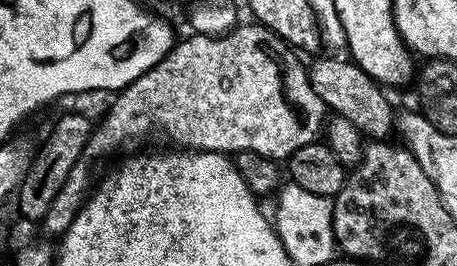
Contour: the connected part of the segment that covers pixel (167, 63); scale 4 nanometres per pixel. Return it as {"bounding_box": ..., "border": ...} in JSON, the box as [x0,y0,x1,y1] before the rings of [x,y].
{"bounding_box":[38,21,326,237],"border":[[[248,21],[248,24],[237,25],[231,31],[227,31],[225,35],[198,35],[189,34],[189,39],[177,42],[166,53],[166,57],[162,57],[162,61],[158,61],[158,65],[154,65],[146,73],[142,73],[142,77],[138,77],[123,91],[115,96],[116,99],[108,107],[108,112],[104,115],[104,120],[98,123],[93,130],[92,135],[86,141],[86,145],[82,149],[82,153],[78,157],[78,161],[74,161],[74,169],[70,169],[66,182],[62,184],[62,189],[58,189],[58,194],[54,196],[54,202],[50,204],[50,209],[46,209],[43,219],[39,220],[38,227],[41,227],[48,235],[56,235],[62,237],[66,233],[66,229],[70,229],[70,225],[74,221],[74,217],[78,217],[78,213],[84,208],[84,203],[94,190],[94,179],[92,183],[92,174],[100,167],[100,159],[104,159],[107,155],[112,155],[120,146],[132,147],[128,149],[136,149],[140,143],[140,139],[148,139],[151,135],[165,135],[166,138],[180,149],[190,151],[222,151],[225,153],[237,153],[249,150],[251,153],[258,153],[264,158],[275,161],[287,160],[289,155],[294,153],[294,149],[302,149],[302,145],[310,145],[317,142],[321,138],[322,132],[326,127],[326,108],[322,97],[318,97],[318,93],[314,93],[314,85],[308,80],[308,67],[300,64],[301,56],[297,54],[293,48],[289,47],[284,40],[279,39],[273,31],[267,31],[255,21]]]}

